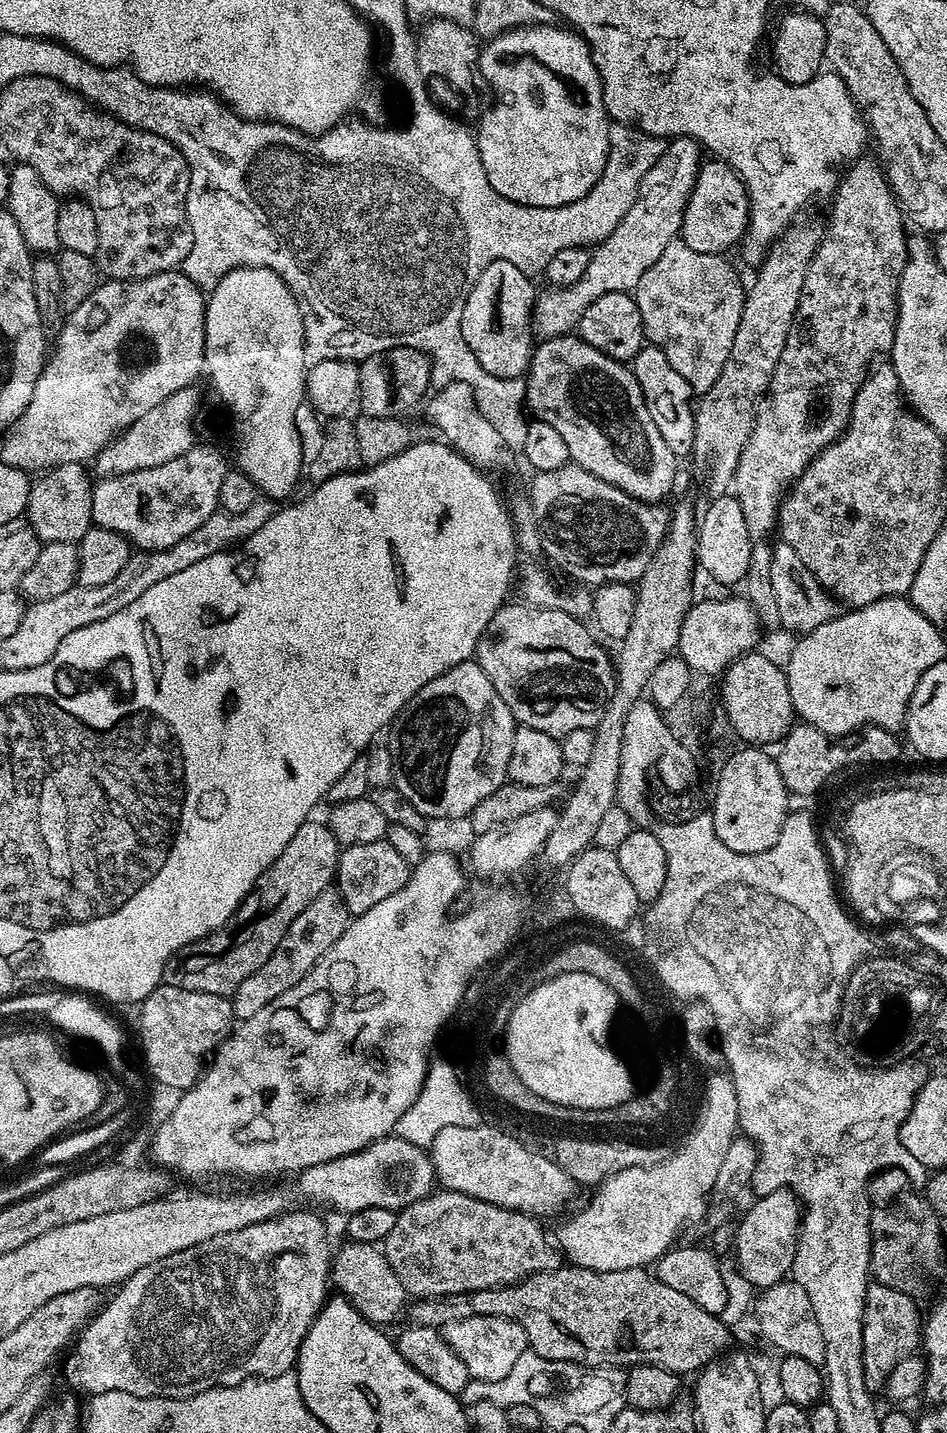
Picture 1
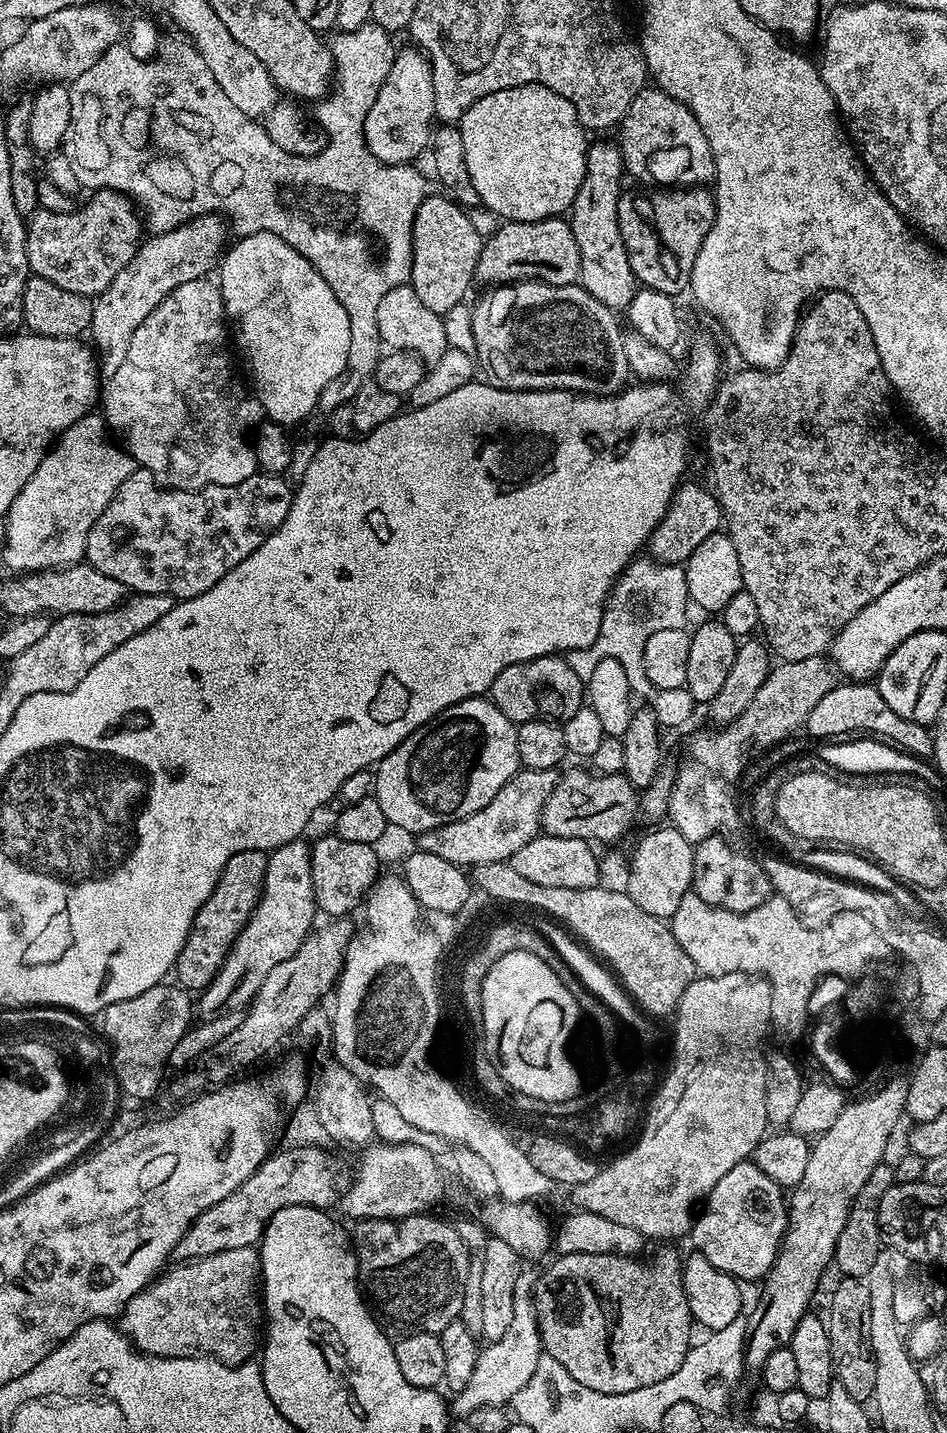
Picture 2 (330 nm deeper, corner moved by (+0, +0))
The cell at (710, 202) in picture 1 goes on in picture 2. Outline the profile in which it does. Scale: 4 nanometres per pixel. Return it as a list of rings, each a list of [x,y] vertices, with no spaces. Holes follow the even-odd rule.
[[[645,86],[630,102],[630,110],[620,120],[618,125],[618,147],[629,177],[641,180],[644,184],[661,184],[664,190],[696,190],[708,186],[716,179],[714,154],[710,150],[710,142],[706,134],[702,134],[702,126],[698,126],[698,118],[682,102],[678,102],[670,94],[666,94],[655,86]]]

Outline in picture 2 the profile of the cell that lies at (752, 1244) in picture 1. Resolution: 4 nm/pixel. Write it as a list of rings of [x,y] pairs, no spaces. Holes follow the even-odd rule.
[[[745,1162],[722,1174],[718,1186],[714,1186],[708,1199],[703,1201],[702,1211],[695,1217],[690,1240],[696,1243],[695,1251],[714,1262],[718,1270],[741,1282],[760,1282],[772,1269],[787,1226],[788,1209],[782,1188],[756,1164]]]

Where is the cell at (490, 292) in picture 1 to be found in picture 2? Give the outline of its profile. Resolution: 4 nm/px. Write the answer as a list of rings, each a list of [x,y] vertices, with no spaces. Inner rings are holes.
[[[429,195],[416,212],[412,225],[413,266],[410,285],[417,292],[417,298],[429,310],[447,314],[474,284],[478,258],[481,256],[484,238],[480,236],[472,222],[471,215],[445,195]]]

